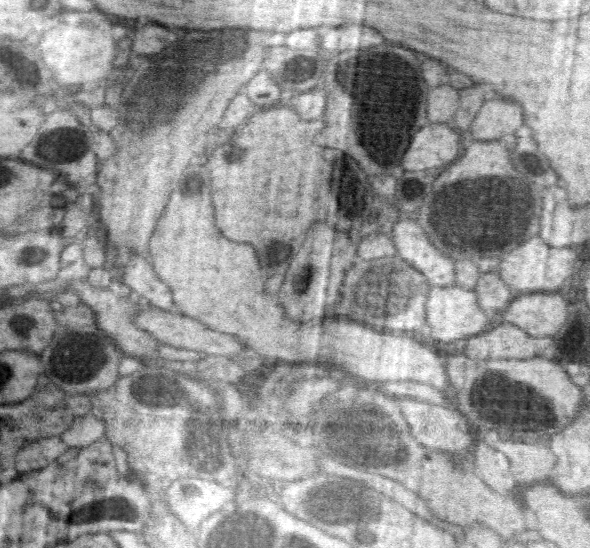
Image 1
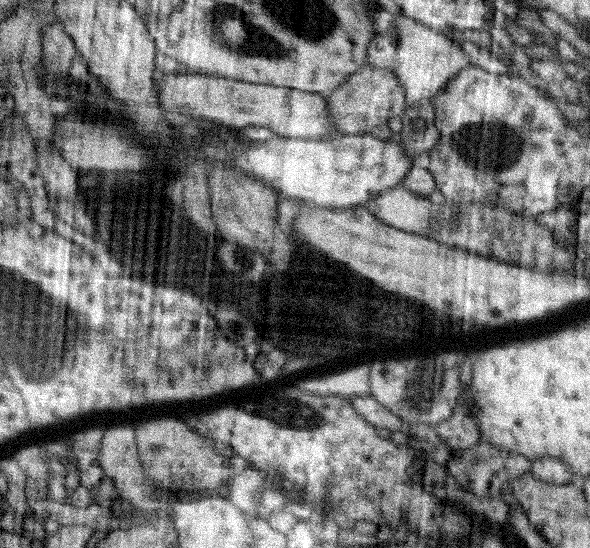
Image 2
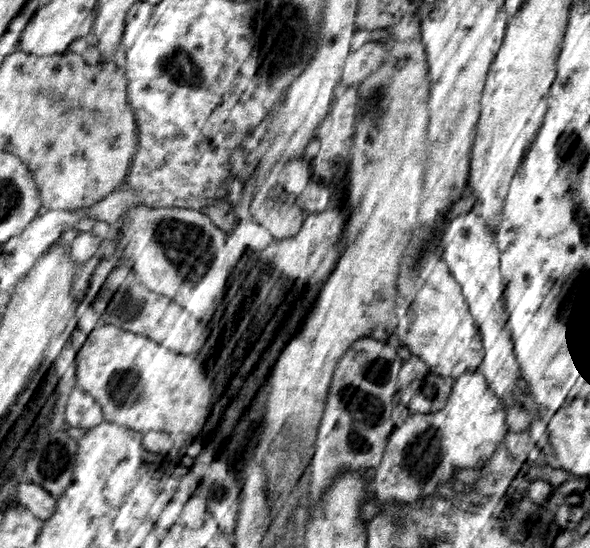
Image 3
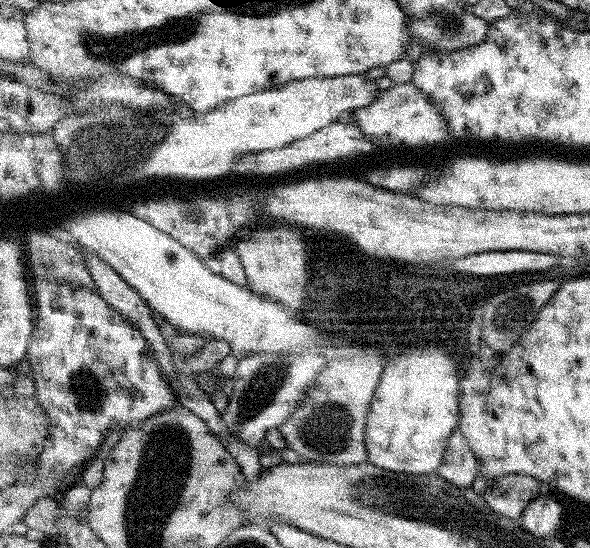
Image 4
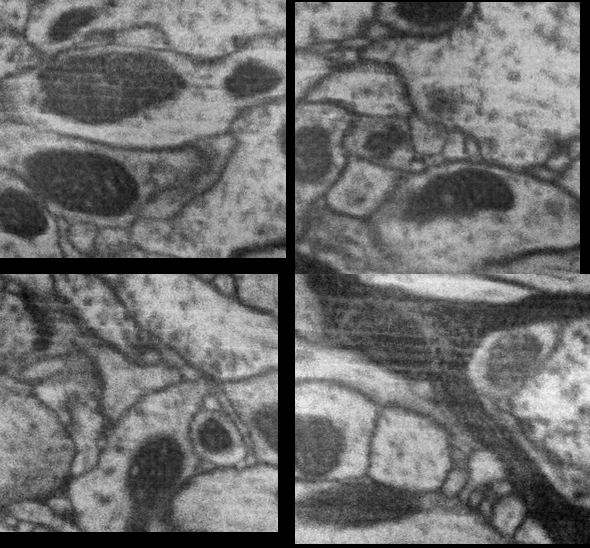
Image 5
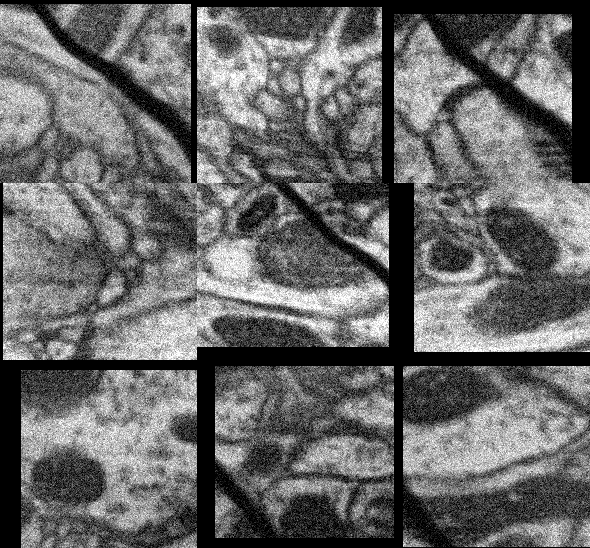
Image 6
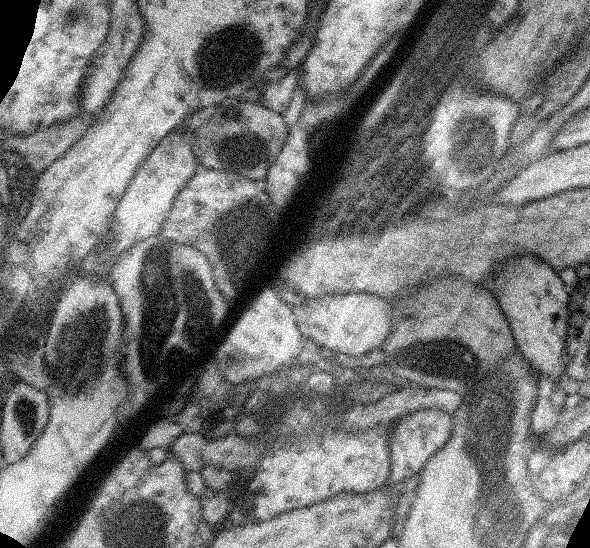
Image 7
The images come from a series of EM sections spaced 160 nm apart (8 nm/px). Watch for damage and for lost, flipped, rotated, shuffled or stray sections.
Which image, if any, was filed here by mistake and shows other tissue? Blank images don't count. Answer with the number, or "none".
1

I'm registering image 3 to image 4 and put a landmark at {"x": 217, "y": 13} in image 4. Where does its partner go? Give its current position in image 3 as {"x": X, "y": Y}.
{"x": 584, "y": 220}

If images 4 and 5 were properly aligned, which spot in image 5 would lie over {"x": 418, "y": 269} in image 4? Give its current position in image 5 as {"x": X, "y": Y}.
{"x": 420, "y": 294}

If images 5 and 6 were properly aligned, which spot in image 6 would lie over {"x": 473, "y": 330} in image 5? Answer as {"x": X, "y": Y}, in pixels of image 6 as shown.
{"x": 470, "y": 527}

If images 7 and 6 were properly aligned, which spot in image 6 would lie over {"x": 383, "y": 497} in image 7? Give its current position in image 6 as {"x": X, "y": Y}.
{"x": 148, "y": 276}

